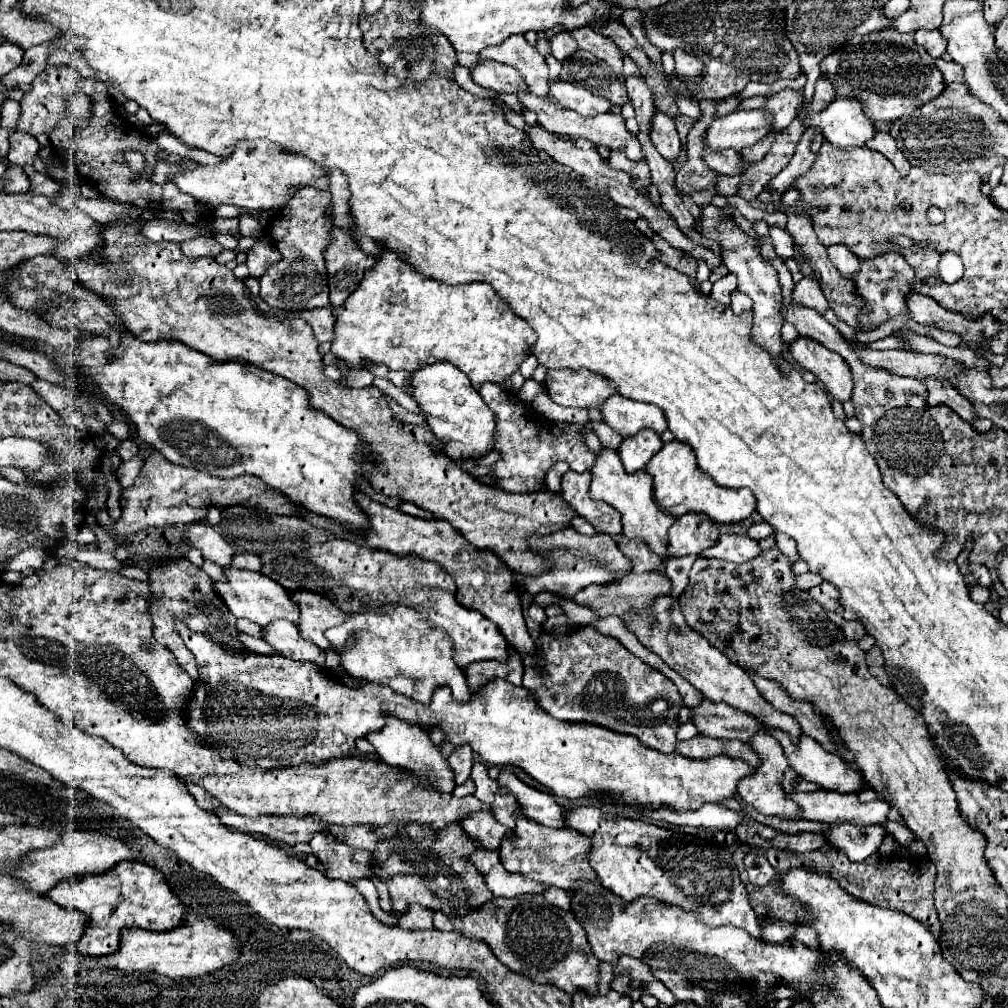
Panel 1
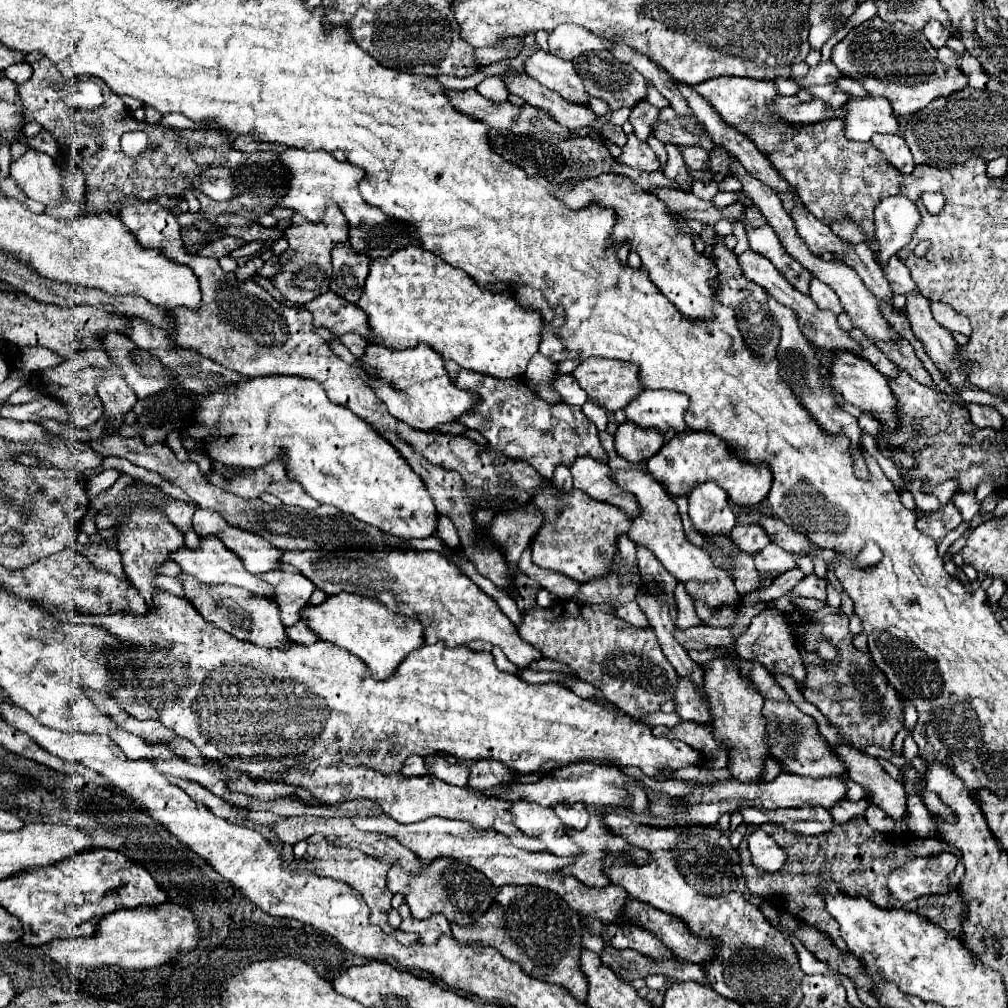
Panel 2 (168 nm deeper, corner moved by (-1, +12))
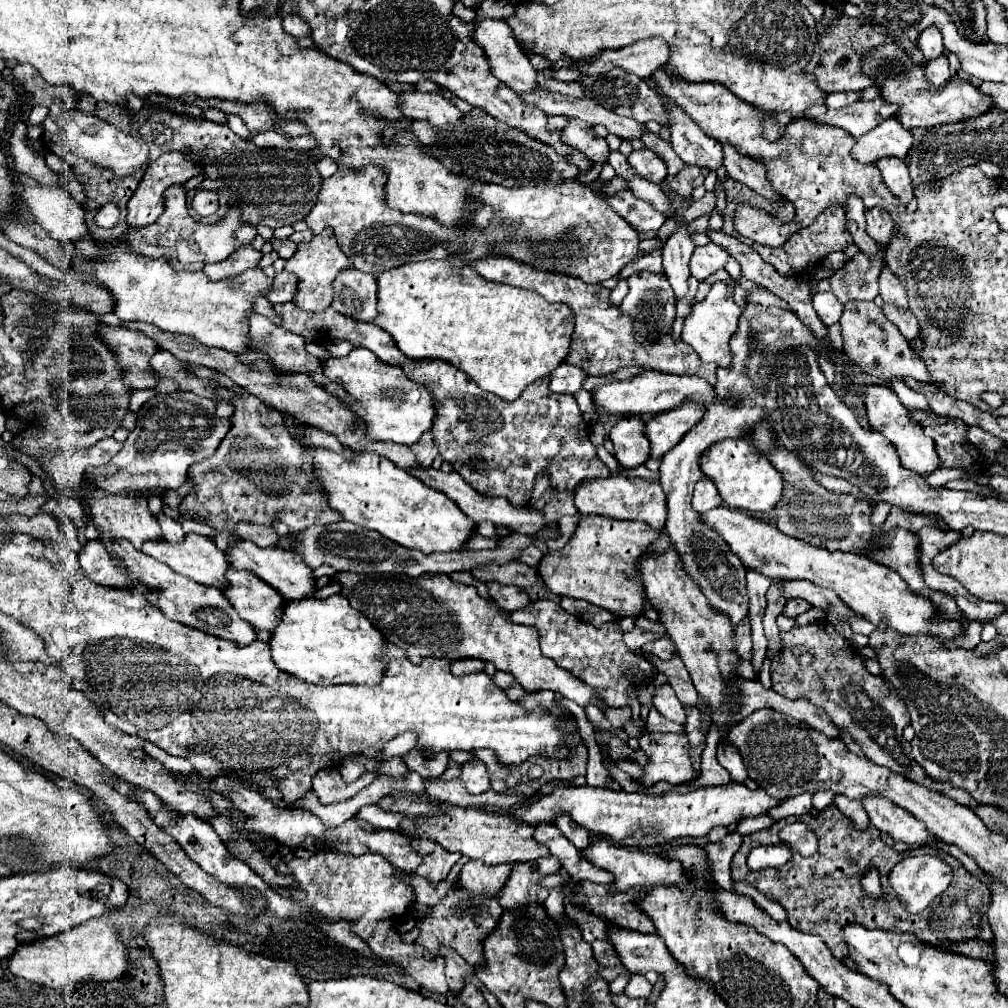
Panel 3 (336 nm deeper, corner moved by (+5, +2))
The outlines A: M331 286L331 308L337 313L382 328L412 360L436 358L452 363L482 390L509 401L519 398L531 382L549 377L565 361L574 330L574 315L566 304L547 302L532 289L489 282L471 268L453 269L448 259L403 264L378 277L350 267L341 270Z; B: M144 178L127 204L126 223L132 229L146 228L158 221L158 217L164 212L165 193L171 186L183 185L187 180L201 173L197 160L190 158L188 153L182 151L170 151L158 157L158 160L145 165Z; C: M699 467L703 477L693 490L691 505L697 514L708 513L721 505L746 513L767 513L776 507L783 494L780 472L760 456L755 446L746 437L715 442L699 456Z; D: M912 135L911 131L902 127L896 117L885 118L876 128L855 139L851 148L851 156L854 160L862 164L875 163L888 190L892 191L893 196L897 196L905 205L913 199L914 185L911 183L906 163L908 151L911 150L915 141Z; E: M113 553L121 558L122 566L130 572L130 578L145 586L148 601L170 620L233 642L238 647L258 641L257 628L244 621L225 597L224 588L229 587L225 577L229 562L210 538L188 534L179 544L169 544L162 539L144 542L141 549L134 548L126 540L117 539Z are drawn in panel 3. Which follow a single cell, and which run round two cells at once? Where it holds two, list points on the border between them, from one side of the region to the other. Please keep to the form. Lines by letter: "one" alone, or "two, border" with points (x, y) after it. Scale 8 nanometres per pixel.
A: two, border (377, 277), (377, 313), (371, 320), (372, 322)
B: one
C: two, border (703, 477), (705, 476), (717, 489), (723, 504)
D: two, border (905, 159), (894, 156), (882, 156), (875, 163)
E: two, border (140, 550), (161, 561), (181, 575), (186, 575), (195, 581), (223, 590)

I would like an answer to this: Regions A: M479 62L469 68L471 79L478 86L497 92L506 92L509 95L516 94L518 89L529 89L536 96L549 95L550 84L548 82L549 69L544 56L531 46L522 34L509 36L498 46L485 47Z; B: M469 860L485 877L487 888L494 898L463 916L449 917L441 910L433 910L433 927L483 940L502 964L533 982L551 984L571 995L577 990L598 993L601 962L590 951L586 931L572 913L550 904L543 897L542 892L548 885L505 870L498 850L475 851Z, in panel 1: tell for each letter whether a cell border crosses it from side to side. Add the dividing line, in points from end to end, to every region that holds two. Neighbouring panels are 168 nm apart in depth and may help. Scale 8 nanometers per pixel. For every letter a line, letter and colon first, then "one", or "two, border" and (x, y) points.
A: two, border (481, 59), (493, 59), (513, 67), (527, 87)
B: two, border (541, 893), (524, 892), (510, 897), (494, 897)

